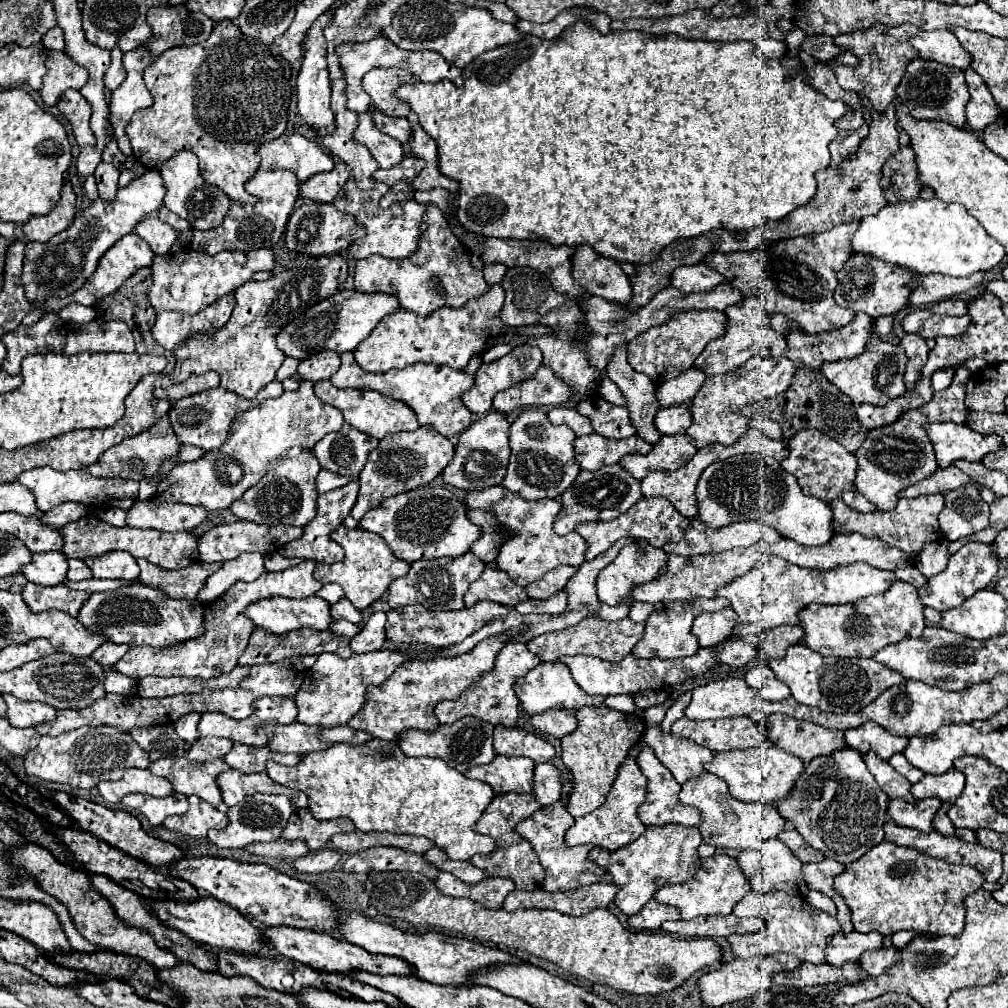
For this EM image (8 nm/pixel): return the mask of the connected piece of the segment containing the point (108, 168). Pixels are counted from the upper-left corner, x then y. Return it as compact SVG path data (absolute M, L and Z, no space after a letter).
M98 164L96 172L94 172L94 178L96 178L96 186L98 186L98 194L100 194L100 200L104 202L112 202L116 198L116 190L118 190L118 168L114 164Z

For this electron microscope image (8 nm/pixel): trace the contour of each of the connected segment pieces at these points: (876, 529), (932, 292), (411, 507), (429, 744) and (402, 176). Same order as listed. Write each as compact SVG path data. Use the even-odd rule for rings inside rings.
M916 496L916 498L902 498L898 506L890 512L876 512L876 514L860 514L852 508L848 508L842 500L836 500L834 508L834 528L836 534L850 534L858 532L864 538L880 538L886 544L906 550L906 554L920 554L922 546L926 542L938 542L942 540L940 526L938 526L938 514L944 508L944 496Z
M984 272L972 274L966 278L952 278L952 276L942 276L942 274L928 274L922 278L920 286L912 290L912 300L910 306L918 308L924 304L934 304L952 296L958 296L962 292L970 292L978 288L984 280Z
M424 486L392 496L378 508L370 510L360 520L360 528L380 534L388 542L394 556L406 560L408 564L442 556L458 558L470 552L472 542L480 538L480 526L468 520L466 506L444 486Z
M466 716L466 718L460 718L454 724L440 726L432 734L418 732L418 730L408 730L398 740L398 744L404 750L404 754L408 754L408 756L434 756L434 758L442 758L450 768L454 768L454 770L464 774L472 766L488 764L488 762L494 760L496 752L494 752L494 746L492 746L492 730L494 730L492 724L488 724L484 720L478 720L478 718L472 718L472 716Z
M404 156L404 160L400 162L400 164L396 164L394 168L390 168L390 170L378 170L378 172L374 172L374 180L378 180L378 182L384 182L384 184L388 184L388 186L394 186L396 182L408 182L408 184L412 184L414 182L414 178L416 178L416 172L420 172L420 168L424 166L424 162L420 162L418 158L412 158L412 156Z

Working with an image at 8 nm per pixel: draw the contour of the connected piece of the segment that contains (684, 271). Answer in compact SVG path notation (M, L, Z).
M706 264L680 266L672 272L672 286L686 294L708 292L720 284L726 284L726 278L722 274L718 274L716 270L708 268Z

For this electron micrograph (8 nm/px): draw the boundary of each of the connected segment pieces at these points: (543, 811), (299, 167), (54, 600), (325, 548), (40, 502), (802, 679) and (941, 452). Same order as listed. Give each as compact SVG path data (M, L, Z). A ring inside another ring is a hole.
M554 802L554 804L550 804L550 806L540 808L534 816L522 820L522 822L516 826L516 832L532 844L532 848L534 848L534 852L536 852L542 868L546 870L544 888L546 888L548 892L576 890L576 888L580 888L580 886L598 882L598 880L606 874L604 868L596 866L596 864L588 858L588 852L592 850L592 846L574 846L574 848L566 846L564 834L566 834L566 830L568 830L572 824L574 824L574 818L566 812L564 804L562 804L562 802Z
M284 134L272 142L258 148L262 158L262 170L294 170L298 180L304 182L312 174L332 170L332 156L316 142L304 138L302 134Z
M28 582L22 598L30 606L32 612L46 612L46 610L62 610L70 616L78 616L80 606L88 600L90 594L82 590L70 590L64 584L58 586L38 586Z
M352 480L350 484L346 484L346 486L338 488L338 490L320 494L320 496L318 496L318 514L316 514L316 518L304 528L302 538L292 540L292 542L288 542L288 546L284 546L282 556L286 556L286 558L302 558L302 560L304 560L304 558L314 558L314 560L324 562L324 564L340 562L340 560L344 558L344 548L340 548L336 542L332 542L330 534L332 534L332 530L336 530L336 528L344 522L344 518L350 514L352 506L356 504L358 490L360 490L360 482L358 482L358 480Z
M36 468L22 472L18 476L18 482L30 488L36 496L36 506L40 512L48 512L64 502L80 502L90 508L122 508L128 510L136 498L138 498L138 482L134 480L122 480L122 478L96 478L88 474L88 470L68 470L68 472L56 472L52 468Z
M804 644L790 646L782 660L770 662L770 668L776 678L790 688L796 702L824 712L860 712L860 708L868 706L886 688L904 682L900 672L882 662L874 662L874 658L828 658L808 650Z
M952 422L928 424L926 432L934 444L940 468L948 468L954 460L960 458L980 462L988 452L994 452L1002 446L1002 438L996 434L982 436L968 426L958 426Z

